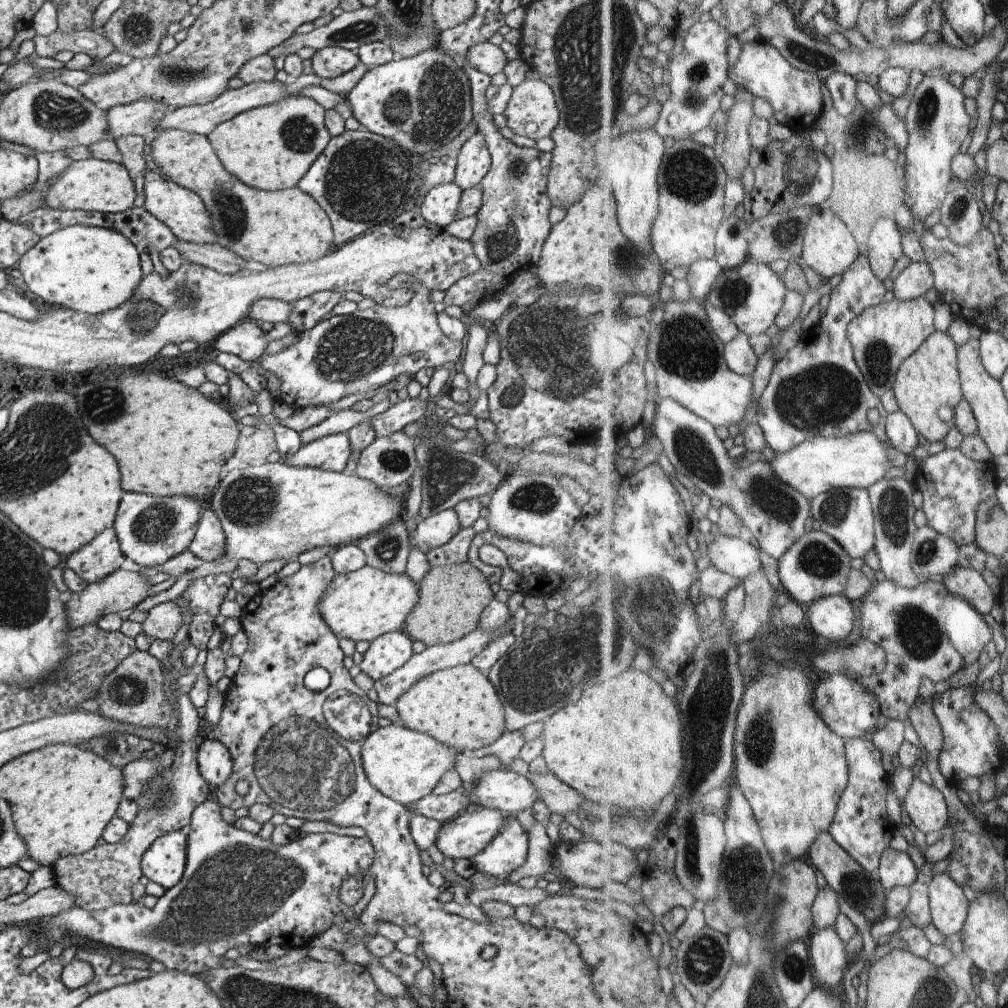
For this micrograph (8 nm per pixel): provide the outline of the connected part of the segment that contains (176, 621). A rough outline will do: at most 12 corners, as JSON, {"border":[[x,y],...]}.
{"border":[[176,601],[149,610],[143,632],[153,640],[172,640],[182,626]]}

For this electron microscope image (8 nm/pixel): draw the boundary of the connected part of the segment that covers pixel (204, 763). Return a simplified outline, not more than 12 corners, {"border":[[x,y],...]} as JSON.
{"border":[[211,735],[199,746],[200,774],[213,789],[233,772],[230,750]]}

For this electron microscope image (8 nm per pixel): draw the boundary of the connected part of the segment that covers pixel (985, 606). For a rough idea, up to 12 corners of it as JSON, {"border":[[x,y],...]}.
{"border":[[960,566],[944,581],[984,614],[1000,601],[979,570]]}

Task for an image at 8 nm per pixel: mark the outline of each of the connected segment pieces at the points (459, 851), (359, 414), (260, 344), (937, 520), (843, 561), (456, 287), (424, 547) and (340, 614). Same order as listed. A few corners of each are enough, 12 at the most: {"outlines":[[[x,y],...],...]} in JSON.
{"outlines":[[[471,807],[443,823],[434,845],[471,859],[502,830],[500,810]],[[388,399],[367,410],[346,408],[299,433],[302,444],[336,433],[385,412]],[[244,319],[216,338],[220,352],[253,362],[264,354],[266,333]],[[946,448],[918,467],[930,525],[960,546],[979,539],[997,494],[991,461]],[[824,529],[779,559],[807,607],[846,594],[854,556]],[[463,64],[491,167],[469,238],[481,268],[445,306],[490,302],[536,266],[552,230],[552,153],[488,112],[490,77]],[[456,511],[418,522],[409,543],[426,554],[460,529]],[[364,565],[320,598],[338,640],[404,629],[419,586]]]}

